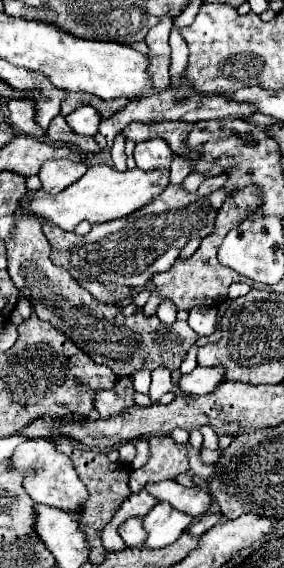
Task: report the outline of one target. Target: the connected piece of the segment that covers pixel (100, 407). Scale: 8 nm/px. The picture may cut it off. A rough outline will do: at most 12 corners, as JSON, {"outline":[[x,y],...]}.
{"outline":[[117,376],[113,388],[95,392],[103,420],[135,406],[133,380]]}

